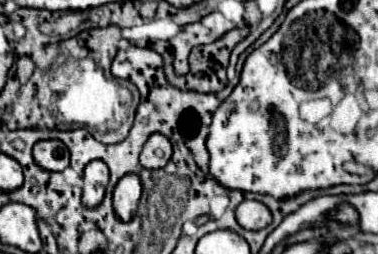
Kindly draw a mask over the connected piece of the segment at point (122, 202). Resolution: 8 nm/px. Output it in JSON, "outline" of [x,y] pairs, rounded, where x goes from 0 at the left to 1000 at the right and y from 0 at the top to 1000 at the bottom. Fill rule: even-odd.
{"outline":[[[333,685],[312,709],[302,740],[302,827],[328,874],[339,874],[360,843],[370,764],[376,764],[376,709],[365,685]]]}

